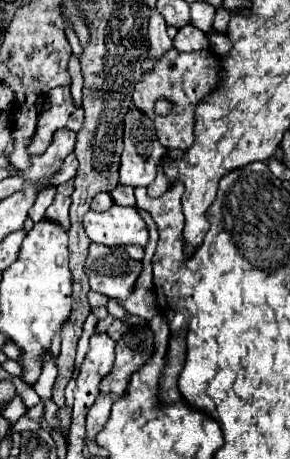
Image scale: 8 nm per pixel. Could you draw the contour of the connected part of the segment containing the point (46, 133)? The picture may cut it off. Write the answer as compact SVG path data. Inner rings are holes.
M57 87L53 91L49 91L49 101L51 107L39 115L37 121L37 133L33 137L33 143L29 145L29 153L43 153L53 137L53 133L61 127L65 127L65 121L69 119L69 115L75 111L75 103L71 97L71 87Z

